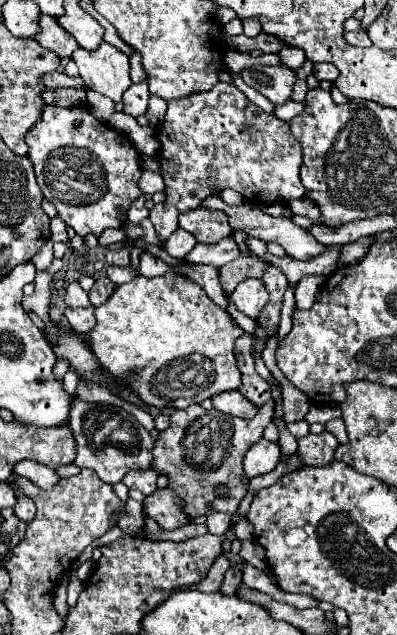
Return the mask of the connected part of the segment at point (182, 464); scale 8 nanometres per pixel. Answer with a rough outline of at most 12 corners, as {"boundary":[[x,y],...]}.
{"boundary":[[274,400],[250,420],[174,410],[152,466],[192,518],[236,512],[242,456]]}

